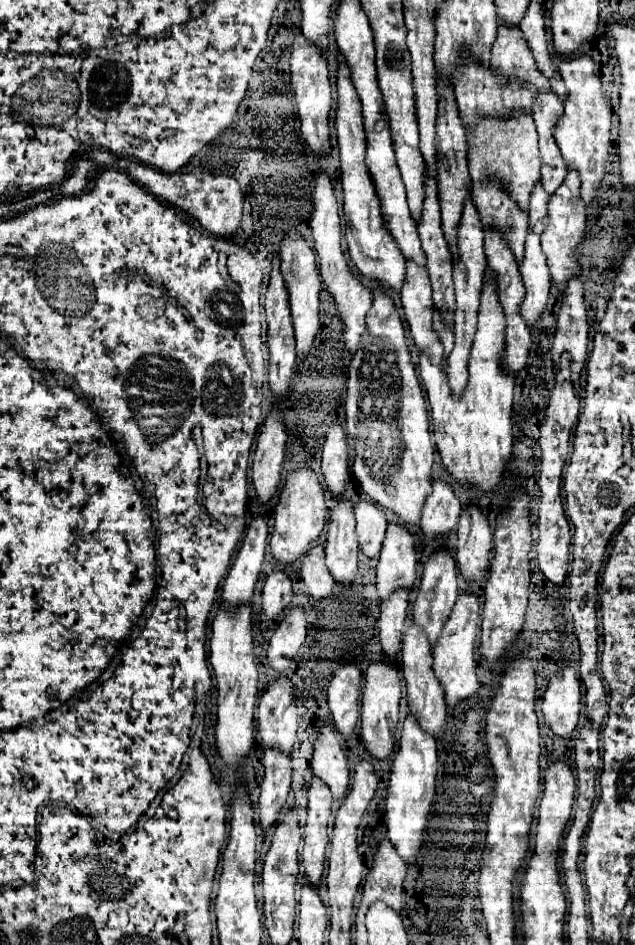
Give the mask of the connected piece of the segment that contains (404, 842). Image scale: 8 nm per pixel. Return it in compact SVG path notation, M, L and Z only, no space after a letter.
M406 714L400 730L400 748L392 758L392 768L386 784L386 812L384 822L388 828L388 838L392 840L396 852L408 864L416 860L422 844L424 826L428 822L436 782L436 740L432 734L424 732L416 722L414 714Z

